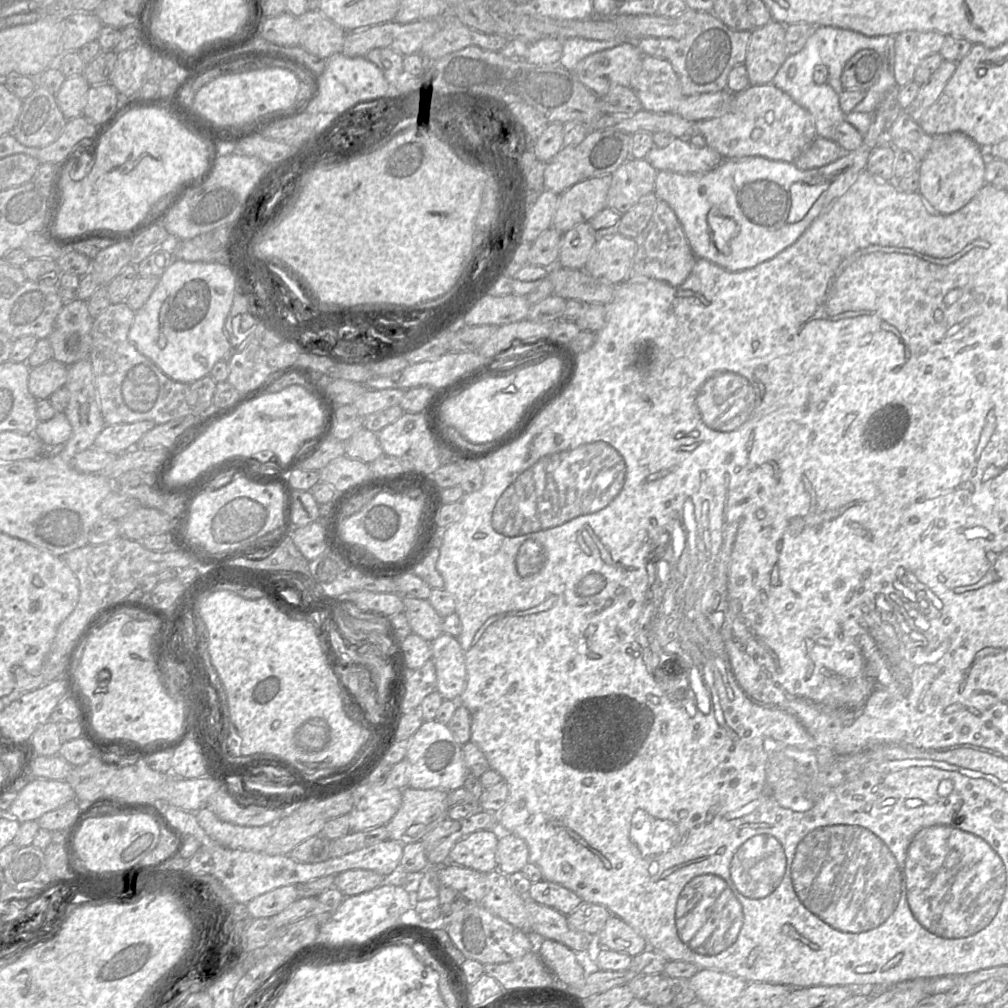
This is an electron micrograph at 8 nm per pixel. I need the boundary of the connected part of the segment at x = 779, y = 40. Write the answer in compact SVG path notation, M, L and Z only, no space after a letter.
M775 20L750 32L742 63L751 85L770 83L789 54L785 47L785 25Z

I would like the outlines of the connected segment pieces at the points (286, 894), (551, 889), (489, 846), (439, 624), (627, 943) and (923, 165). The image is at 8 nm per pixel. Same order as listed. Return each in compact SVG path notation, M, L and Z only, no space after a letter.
M286 885L255 897L246 907L251 918L271 918L297 899L297 886Z
M544 879L537 883L531 883L526 897L539 904L554 908L566 916L583 902L572 890Z
M498 828L475 831L456 842L448 855L454 863L482 873L497 869L496 851L500 831Z
M402 597L404 613L408 619L412 633L433 642L443 633L443 619L428 600L415 597Z
M611 915L596 937L592 938L595 938L595 944L631 957L648 948L646 940L616 915Z
M962 132L933 136L933 144L919 162L918 192L939 214L952 214L966 205L986 184L986 149Z

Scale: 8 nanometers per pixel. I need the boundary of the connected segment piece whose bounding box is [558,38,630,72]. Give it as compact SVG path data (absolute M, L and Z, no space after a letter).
M570 38L563 40L562 53L558 63L573 72L576 65L584 58L596 52L610 49L617 44L630 40L587 40Z

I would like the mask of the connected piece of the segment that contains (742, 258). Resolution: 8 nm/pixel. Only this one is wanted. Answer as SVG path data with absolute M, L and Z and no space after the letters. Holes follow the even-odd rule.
M860 147L843 153L837 160L825 166L808 170L798 169L792 162L771 160L762 156L724 159L715 169L703 174L681 174L660 170L656 173L654 193L674 211L697 259L705 259L725 270L737 272L753 268L795 243L811 223L827 211L865 170L870 150ZM710 213L735 223L737 230L727 256L717 251L708 235L706 222Z

